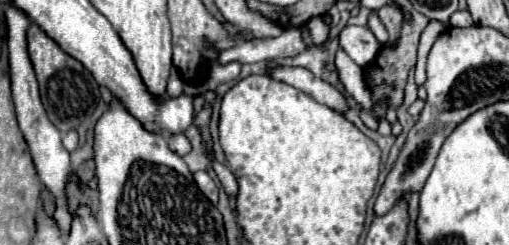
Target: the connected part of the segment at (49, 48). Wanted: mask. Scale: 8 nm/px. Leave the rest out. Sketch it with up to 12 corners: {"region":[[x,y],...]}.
{"region":[[35,23],[27,31],[41,103],[67,133],[99,103],[99,85]]}

